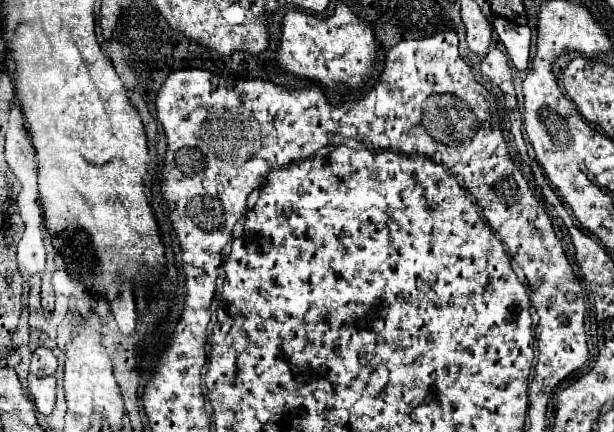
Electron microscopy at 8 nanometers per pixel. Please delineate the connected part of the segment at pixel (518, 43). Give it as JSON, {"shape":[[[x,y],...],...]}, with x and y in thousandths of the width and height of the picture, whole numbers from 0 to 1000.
{"shape":[[[808,39],[805,44],[805,67],[821,100],[837,155],[844,164],[853,164],[860,155],[860,132],[863,132],[863,67],[857,58],[840,58],[824,39]]]}

